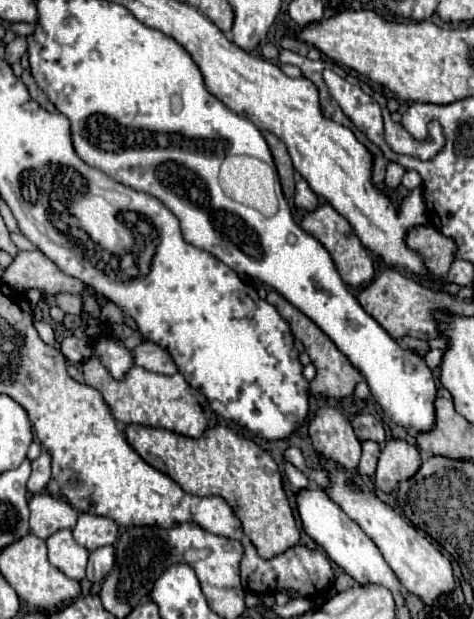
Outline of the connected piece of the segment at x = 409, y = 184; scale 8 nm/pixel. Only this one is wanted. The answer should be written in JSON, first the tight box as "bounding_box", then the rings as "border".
{"bounding_box":[402,170,422,190],"border":[[[408,170],[408,172],[404,174],[404,178],[402,178],[402,186],[404,186],[406,190],[418,188],[420,184],[422,184],[422,178],[420,178],[420,174],[418,174],[416,170]]]}

